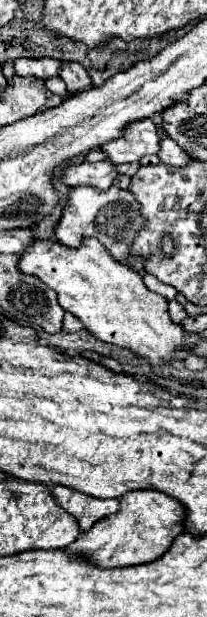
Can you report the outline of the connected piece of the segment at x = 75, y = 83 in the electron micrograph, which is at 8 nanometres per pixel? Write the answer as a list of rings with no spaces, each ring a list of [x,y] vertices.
[[[63,62],[63,70],[61,70],[59,76],[65,80],[67,90],[73,96],[77,92],[83,92],[83,90],[87,90],[87,88],[93,86],[91,76],[87,74],[87,70],[79,62]]]

